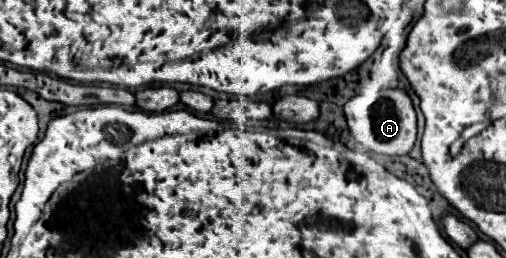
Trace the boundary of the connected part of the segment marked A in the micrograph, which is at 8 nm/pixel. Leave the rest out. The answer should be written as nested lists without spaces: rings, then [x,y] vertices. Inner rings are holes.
[[[382,88],[378,92],[356,94],[344,104],[344,114],[356,142],[376,154],[402,156],[408,154],[416,142],[416,110],[408,92],[402,88]]]

